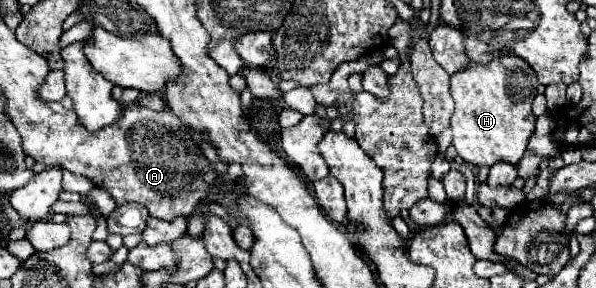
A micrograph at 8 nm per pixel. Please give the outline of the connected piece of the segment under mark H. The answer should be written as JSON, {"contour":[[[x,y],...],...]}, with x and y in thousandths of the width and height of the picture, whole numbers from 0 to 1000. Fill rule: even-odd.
{"contour":[[[790,212],[787,233],[780,233],[780,247],[767,247],[767,260],[757,260],[753,295],[763,358],[757,399],[757,455],[760,455],[760,503],[770,545],[797,573],[827,573],[834,559],[871,566],[884,517],[884,483],[898,455],[898,399],[891,392],[891,358],[904,302],[898,247],[884,240],[878,253],[864,253],[847,240],[844,226],[807,226]]]}

